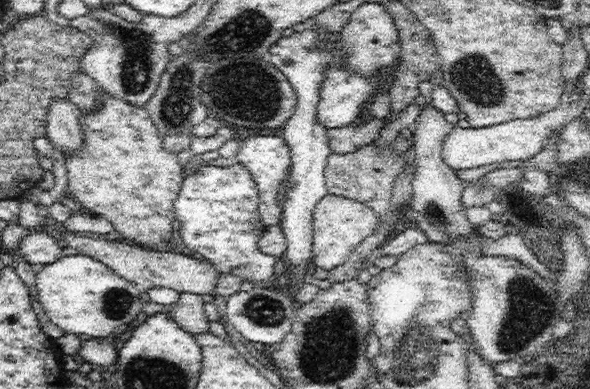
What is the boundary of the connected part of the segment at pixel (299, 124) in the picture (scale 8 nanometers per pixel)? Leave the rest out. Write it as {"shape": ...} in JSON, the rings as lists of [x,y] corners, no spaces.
{"shape":[[[318,27],[294,32],[289,37],[281,37],[268,51],[270,62],[286,76],[297,94],[295,111],[283,123],[284,138],[291,149],[291,167],[288,173],[287,195],[283,197],[282,218],[279,227],[286,237],[286,254],[293,267],[294,279],[298,285],[303,281],[301,276],[312,271],[312,219],[317,202],[328,194],[324,178],[331,146],[327,129],[317,118],[317,107],[320,102],[320,87],[325,68],[336,60],[331,54],[333,45],[339,35],[320,31]]]}

